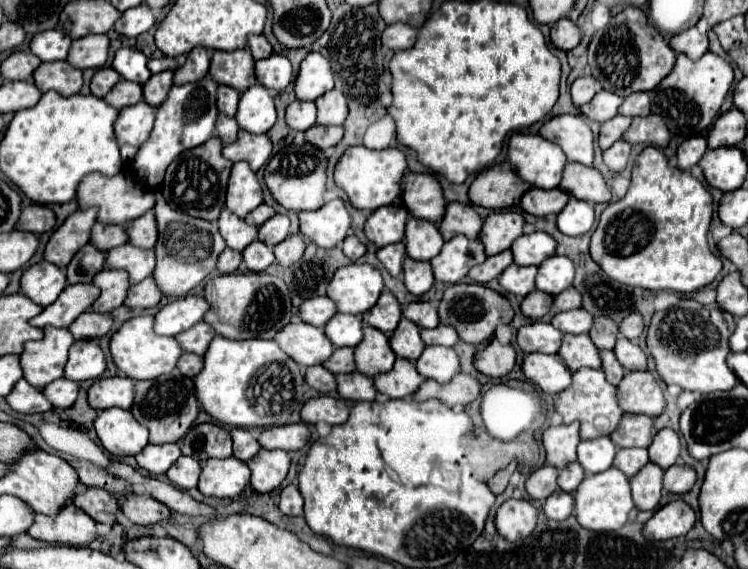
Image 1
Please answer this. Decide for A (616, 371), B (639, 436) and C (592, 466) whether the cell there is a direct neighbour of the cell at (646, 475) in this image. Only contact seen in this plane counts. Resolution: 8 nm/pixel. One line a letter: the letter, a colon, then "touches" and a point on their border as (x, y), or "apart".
A: apart
B: apart
C: apart

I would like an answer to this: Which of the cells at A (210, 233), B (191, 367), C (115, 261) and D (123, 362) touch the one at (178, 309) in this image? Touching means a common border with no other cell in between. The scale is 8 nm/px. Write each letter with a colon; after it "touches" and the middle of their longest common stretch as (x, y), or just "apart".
A: touches (183, 295)
B: apart
C: apart
D: touches (160, 334)

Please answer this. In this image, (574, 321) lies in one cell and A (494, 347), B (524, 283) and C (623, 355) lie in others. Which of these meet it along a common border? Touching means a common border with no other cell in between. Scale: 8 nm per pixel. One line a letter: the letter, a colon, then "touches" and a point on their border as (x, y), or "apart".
A: apart
B: apart
C: apart

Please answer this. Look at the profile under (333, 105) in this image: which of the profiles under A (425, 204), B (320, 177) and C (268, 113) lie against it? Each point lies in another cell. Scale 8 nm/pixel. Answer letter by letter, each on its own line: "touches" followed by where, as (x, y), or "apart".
A: apart
B: apart
C: apart

